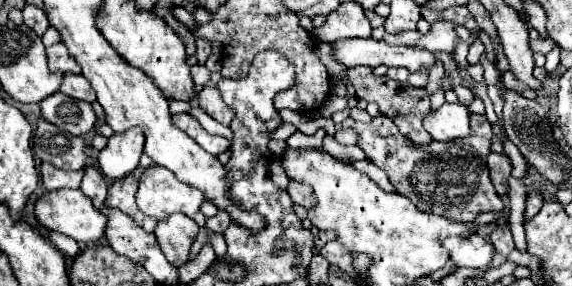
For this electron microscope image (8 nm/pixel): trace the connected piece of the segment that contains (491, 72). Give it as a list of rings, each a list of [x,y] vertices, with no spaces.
[[[486,52],[480,58],[480,63],[484,67],[484,78],[488,85],[496,85],[499,80],[499,72],[496,66],[486,59]]]

